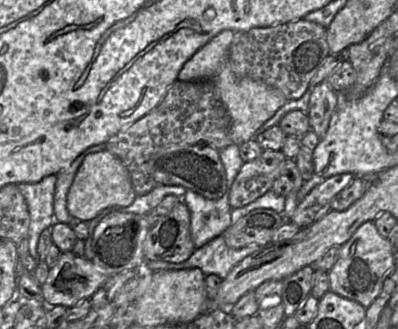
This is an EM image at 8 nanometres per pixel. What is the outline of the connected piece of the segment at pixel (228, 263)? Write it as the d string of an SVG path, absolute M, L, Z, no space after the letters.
M220 235L196 249L184 262L146 261L146 265L150 270L161 267L167 267L170 270L199 268L206 276L215 274L225 279L237 264L261 248L261 245L251 244L240 249L233 249L226 244L225 239Z

